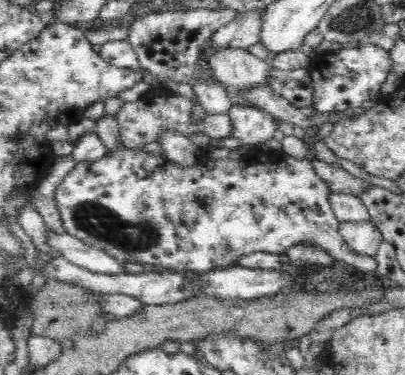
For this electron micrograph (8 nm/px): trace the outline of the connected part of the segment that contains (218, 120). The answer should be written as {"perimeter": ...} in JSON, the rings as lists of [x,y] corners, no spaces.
{"perimeter":[[[153,85],[150,91],[137,101],[124,102],[114,116],[117,123],[120,143],[124,150],[130,152],[143,151],[152,141],[160,142],[164,135],[206,135],[210,139],[229,137],[230,119],[227,115],[208,115],[196,117],[194,115],[194,99],[182,93],[175,93],[163,85]]]}

